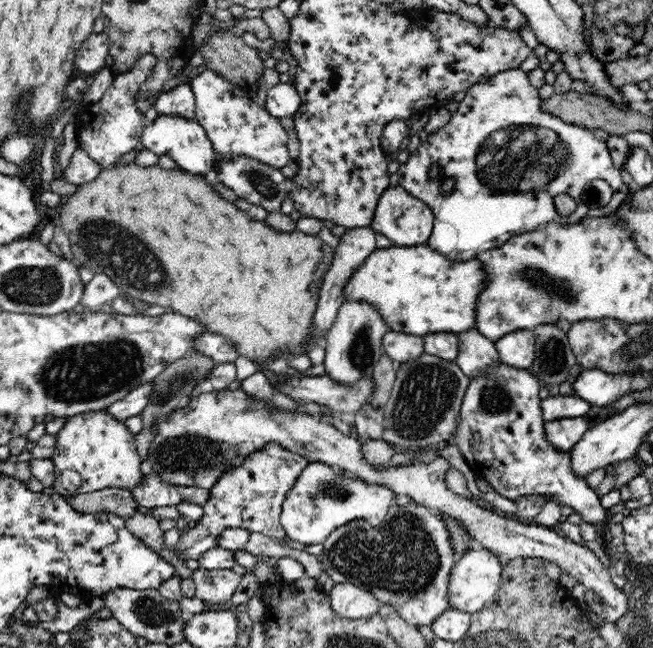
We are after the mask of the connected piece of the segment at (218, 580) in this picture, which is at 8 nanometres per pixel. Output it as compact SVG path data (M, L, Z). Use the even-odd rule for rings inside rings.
M196 569L190 576L195 584L195 597L208 604L224 603L230 600L241 575L233 569Z

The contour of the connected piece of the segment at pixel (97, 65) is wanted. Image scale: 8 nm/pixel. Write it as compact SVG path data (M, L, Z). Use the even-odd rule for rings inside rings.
M102 32L93 33L82 43L75 54L75 68L91 74L96 74L109 62L109 39Z

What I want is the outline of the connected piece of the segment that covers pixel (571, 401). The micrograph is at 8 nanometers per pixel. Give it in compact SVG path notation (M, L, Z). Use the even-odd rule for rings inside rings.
M556 395L548 397L541 402L542 415L545 421L560 418L587 418L591 407L586 400L575 395Z

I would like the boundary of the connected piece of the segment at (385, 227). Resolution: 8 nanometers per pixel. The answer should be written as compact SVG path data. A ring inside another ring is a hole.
M398 185L384 190L376 204L372 224L368 227L374 233L378 232L387 236L396 246L416 246L416 244L426 245L432 234L432 226L434 226L432 209L424 201L418 200L405 188Z

